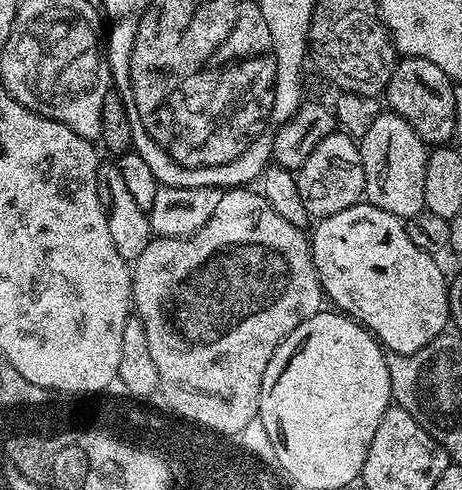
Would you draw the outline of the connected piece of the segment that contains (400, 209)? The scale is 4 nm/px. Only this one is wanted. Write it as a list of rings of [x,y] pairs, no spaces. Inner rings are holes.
[[[383,111],[377,116],[375,123],[371,123],[371,127],[367,127],[365,134],[359,138],[359,148],[365,176],[363,197],[368,204],[379,207],[383,211],[391,211],[391,215],[402,219],[426,212],[423,199],[423,179],[427,179],[427,159],[431,149],[426,141],[419,139],[415,127],[411,127],[411,123],[407,123],[407,119],[403,119],[398,113],[392,111]]]

